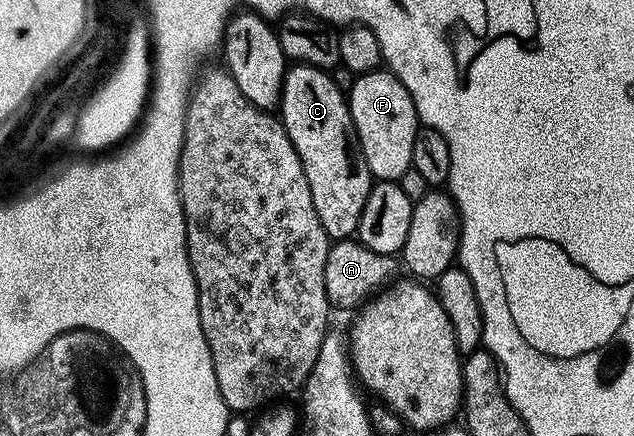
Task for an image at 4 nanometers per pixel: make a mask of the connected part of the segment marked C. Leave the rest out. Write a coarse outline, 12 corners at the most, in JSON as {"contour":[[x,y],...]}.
{"contour":[[293,64],[279,119],[330,241],[375,181],[346,93]]}

